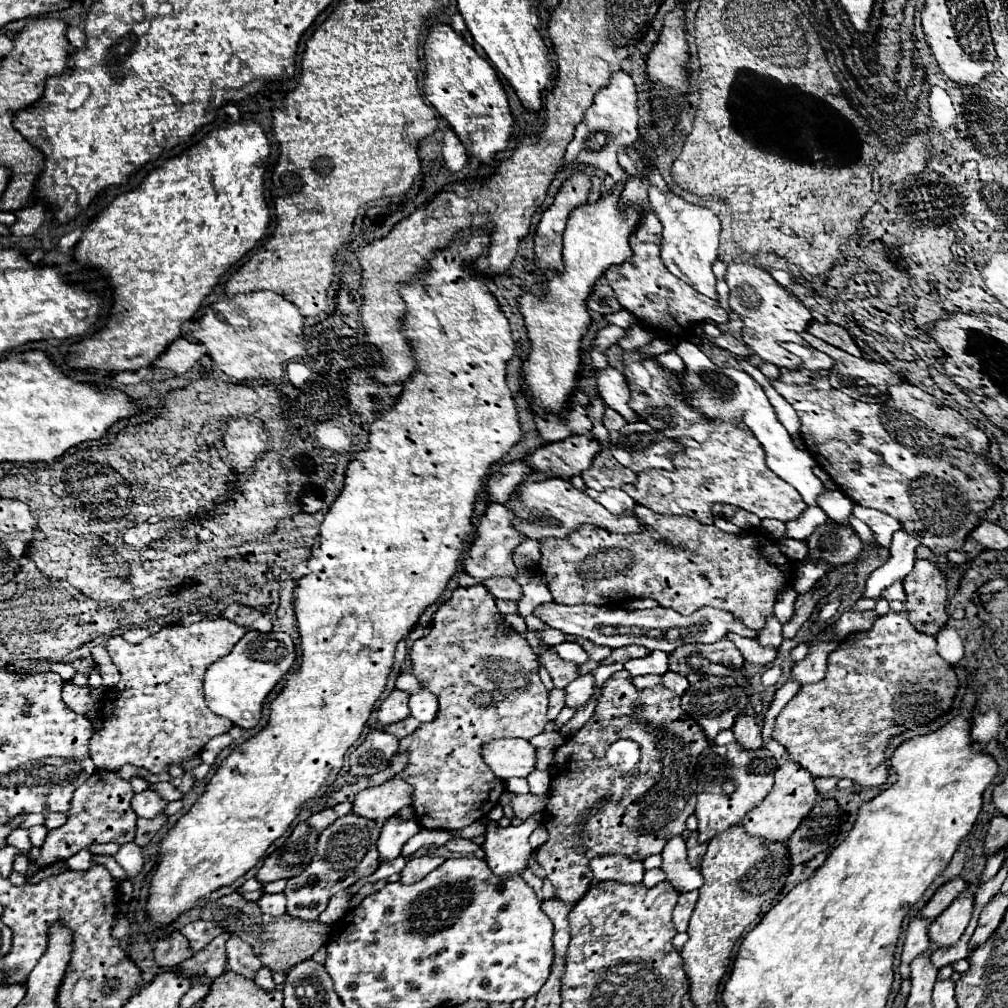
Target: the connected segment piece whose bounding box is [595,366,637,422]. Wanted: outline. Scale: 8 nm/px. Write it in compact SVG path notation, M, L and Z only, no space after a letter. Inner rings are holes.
M607 366L605 370L597 370L595 380L597 392L605 400L605 404L615 412L619 412L627 422L635 422L637 416L629 408L629 386L625 382L625 376L613 366Z

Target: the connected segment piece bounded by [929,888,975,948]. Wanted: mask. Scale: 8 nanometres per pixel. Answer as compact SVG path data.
M967 888L959 898L955 898L955 902L951 902L951 906L947 906L947 910L943 910L943 914L935 922L931 922L929 938L937 948L951 946L961 938L963 930L967 928L975 900L975 896L969 892L971 890Z

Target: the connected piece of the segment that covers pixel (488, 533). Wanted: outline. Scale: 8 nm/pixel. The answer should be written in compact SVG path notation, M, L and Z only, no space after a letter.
M489 504L487 506L485 516L481 518L481 522L477 526L477 532L475 532L475 538L471 544L471 546L483 546L483 552L469 550L469 552L465 552L462 560L465 572L475 580L482 582L492 577L516 577L519 574L511 556L513 556L515 546L519 546L525 540L525 536L509 524L511 518L513 518L513 512L507 508L507 504Z

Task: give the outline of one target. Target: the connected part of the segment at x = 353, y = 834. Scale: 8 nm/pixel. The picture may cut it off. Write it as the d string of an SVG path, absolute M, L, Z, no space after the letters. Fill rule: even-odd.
M347 814L335 820L331 826L327 826L317 842L319 860L311 862L301 876L290 878L286 883L283 893L287 899L287 914L303 920L317 920L317 916L325 910L329 898L337 890L345 890L347 886L353 886L357 880L373 874L379 866L379 854L375 846L379 832L381 828L375 820L361 818L355 814Z

